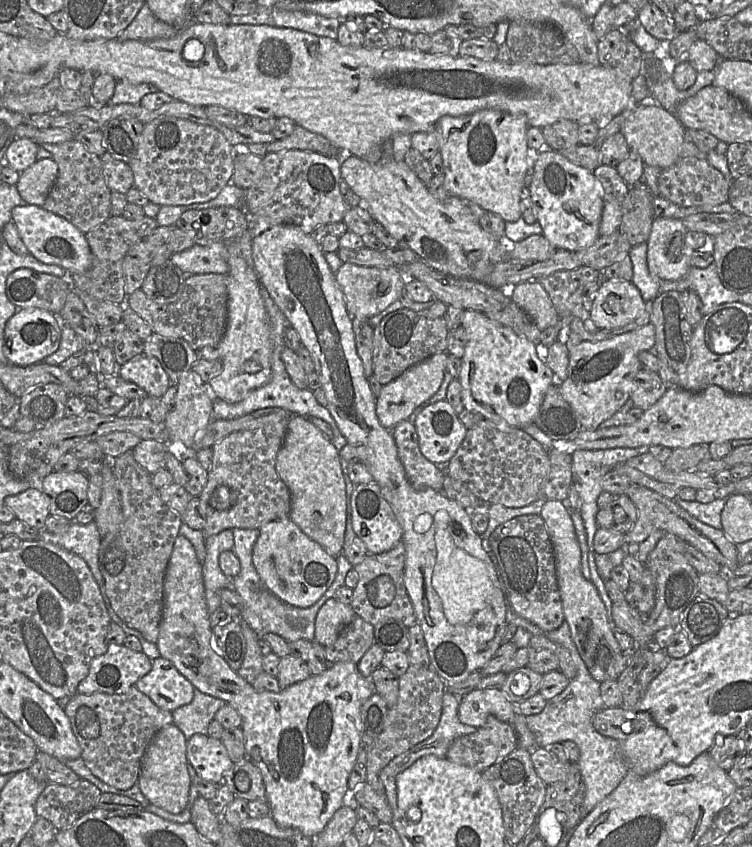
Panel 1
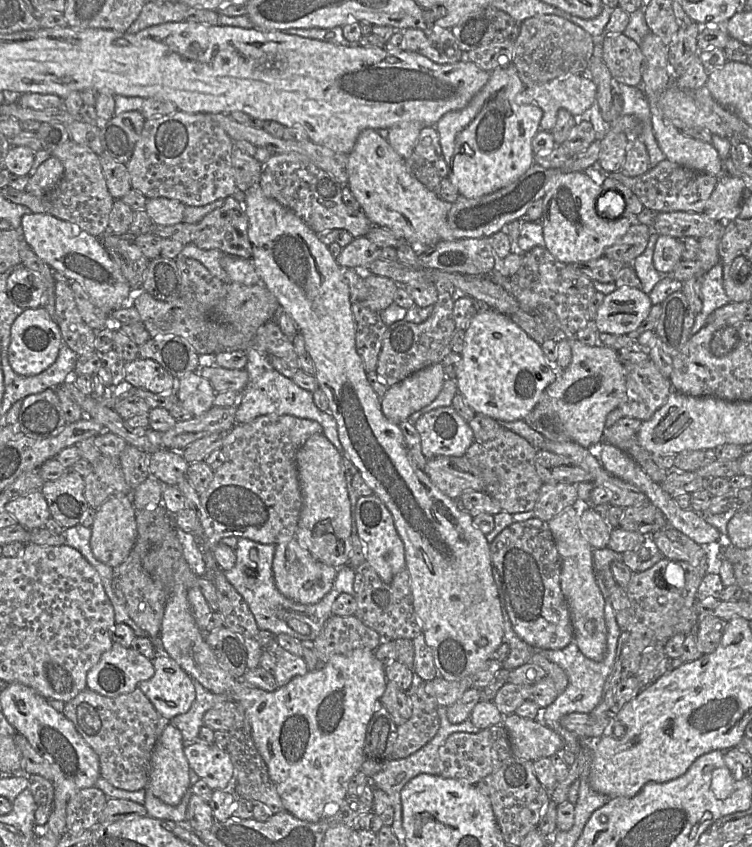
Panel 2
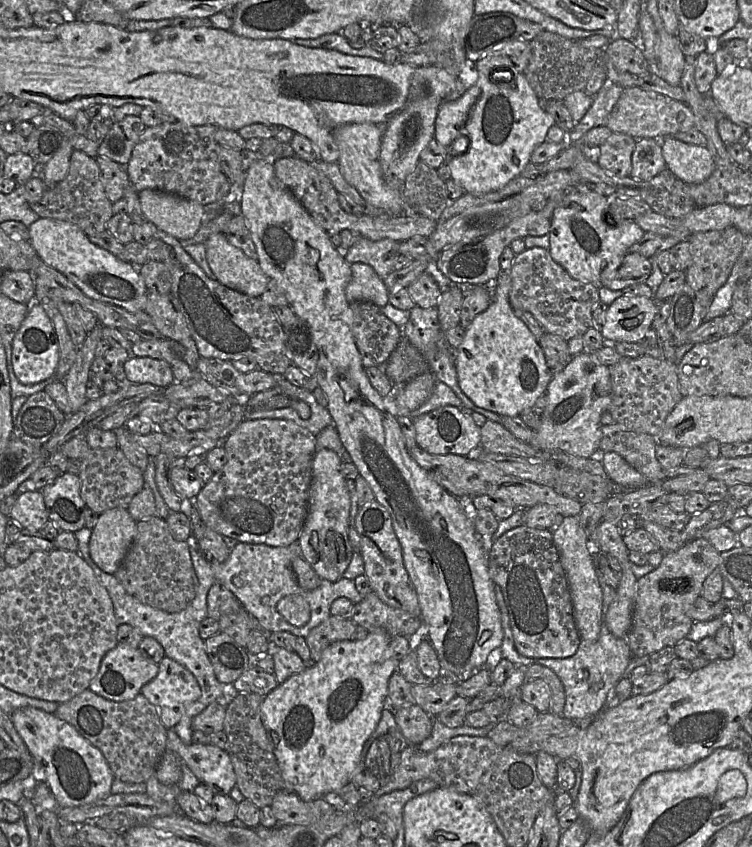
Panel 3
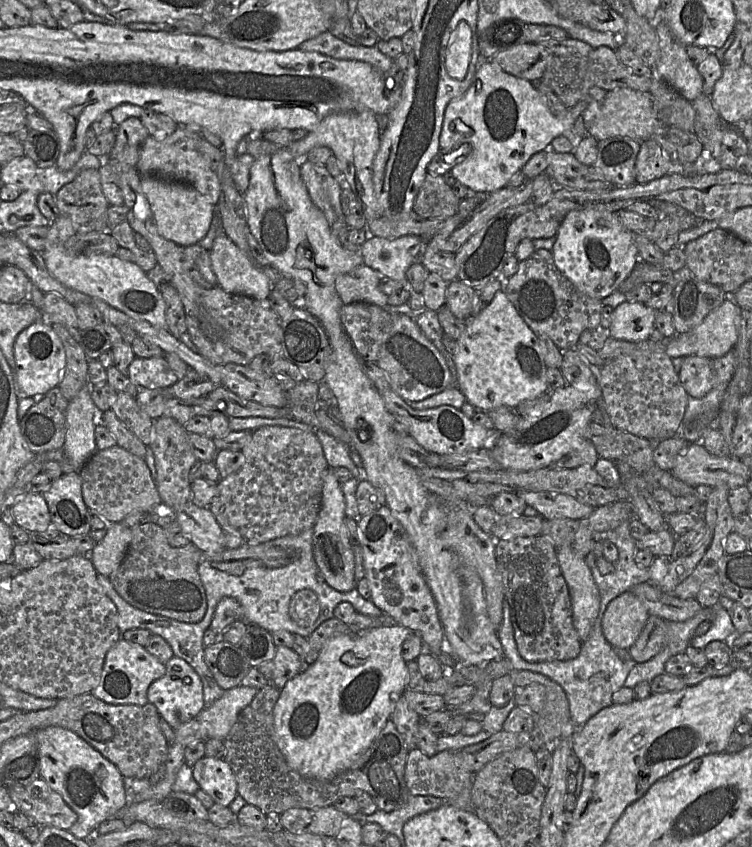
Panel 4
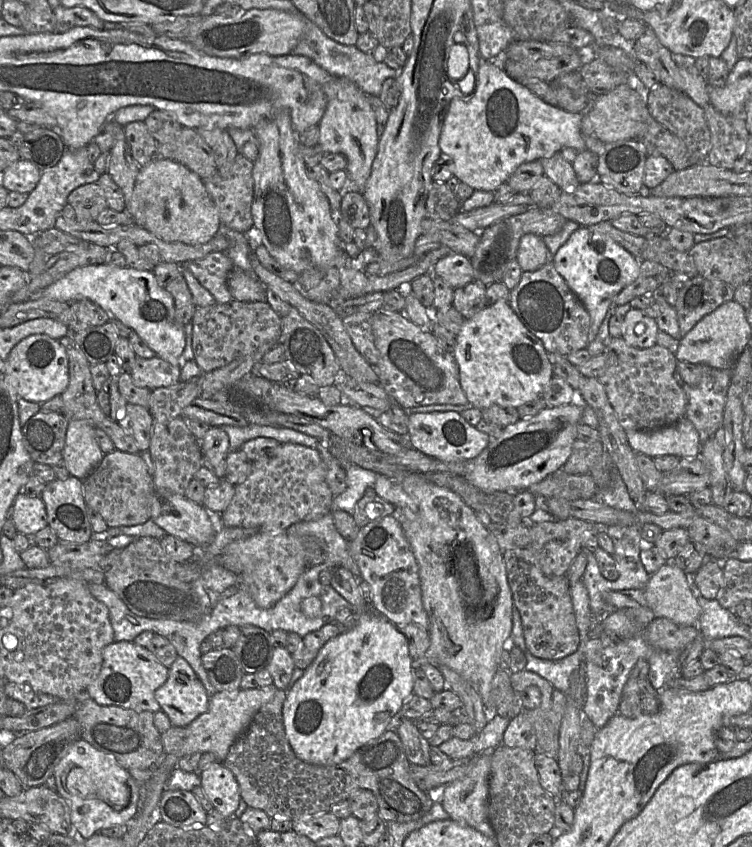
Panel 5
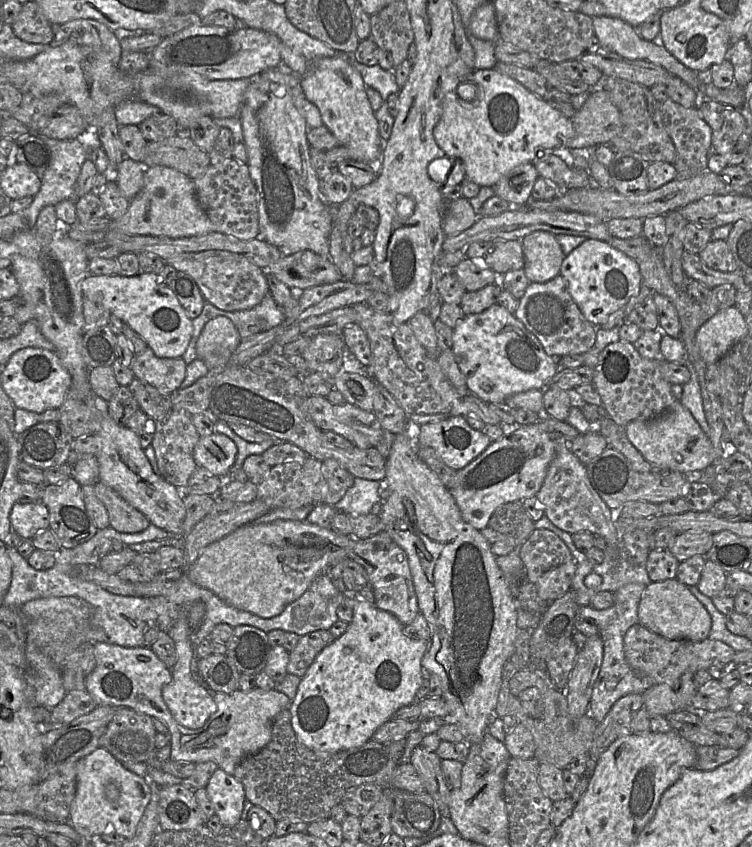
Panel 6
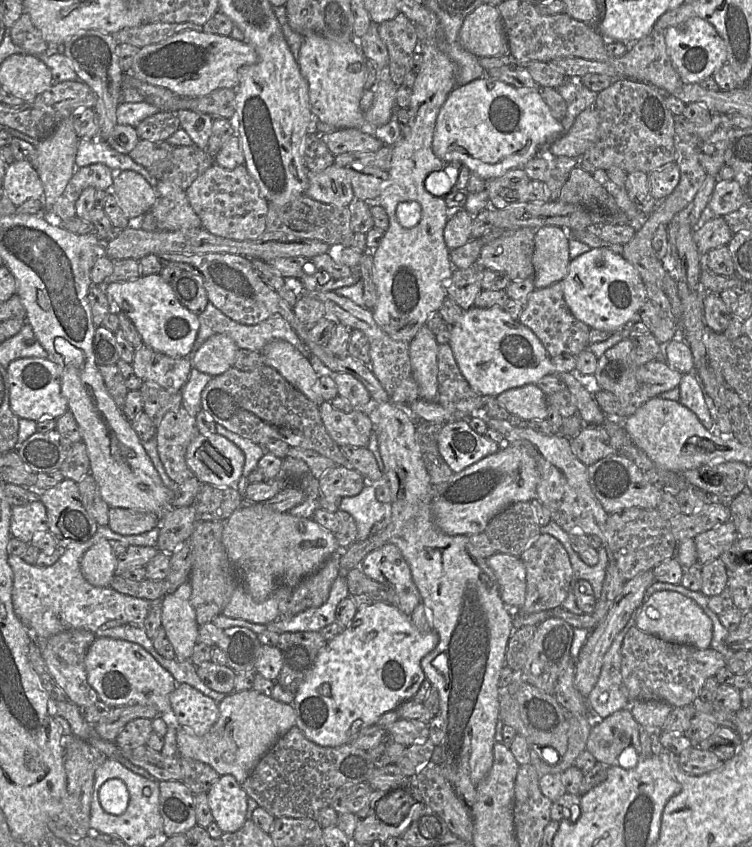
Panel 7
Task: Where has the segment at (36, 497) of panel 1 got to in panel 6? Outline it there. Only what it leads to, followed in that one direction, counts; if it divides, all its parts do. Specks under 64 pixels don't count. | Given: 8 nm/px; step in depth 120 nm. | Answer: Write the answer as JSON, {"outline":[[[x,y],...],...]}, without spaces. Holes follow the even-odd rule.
{"outline":[[[16,502],[10,512],[11,529],[25,540],[32,540],[49,528],[49,513],[42,502]]]}

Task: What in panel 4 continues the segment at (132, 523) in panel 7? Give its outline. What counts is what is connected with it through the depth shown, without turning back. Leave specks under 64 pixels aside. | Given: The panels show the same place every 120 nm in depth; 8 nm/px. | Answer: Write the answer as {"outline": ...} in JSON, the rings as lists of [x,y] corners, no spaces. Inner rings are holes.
{"outline":[[[117,445],[96,450],[79,474],[85,505],[108,524],[121,522],[132,512],[150,513],[161,508],[161,498],[145,461]]]}

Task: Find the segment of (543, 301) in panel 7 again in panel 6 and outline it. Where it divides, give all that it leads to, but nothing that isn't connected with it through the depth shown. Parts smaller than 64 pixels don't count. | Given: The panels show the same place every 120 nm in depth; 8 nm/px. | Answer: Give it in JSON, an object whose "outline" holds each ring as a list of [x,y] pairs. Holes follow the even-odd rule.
{"outline":[[[560,274],[544,283],[529,283],[514,315],[555,359],[567,354],[586,353],[595,346],[596,331],[600,327],[584,317],[568,291],[567,281]]]}

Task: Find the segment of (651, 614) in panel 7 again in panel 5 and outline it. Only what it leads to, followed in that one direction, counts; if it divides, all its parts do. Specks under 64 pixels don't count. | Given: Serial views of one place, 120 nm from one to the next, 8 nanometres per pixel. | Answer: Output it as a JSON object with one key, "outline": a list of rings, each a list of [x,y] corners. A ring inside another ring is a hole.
{"outline":[[[672,561],[652,574],[644,590],[655,618],[667,618],[681,626],[696,626],[701,607],[690,589],[691,577]]]}

